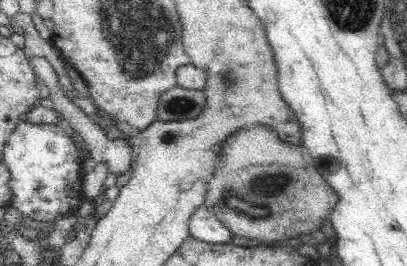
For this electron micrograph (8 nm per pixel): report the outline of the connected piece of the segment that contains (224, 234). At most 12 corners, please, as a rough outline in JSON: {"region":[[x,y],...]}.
{"region":[[200,206],[191,216],[193,238],[211,244],[229,243],[229,230]]}

